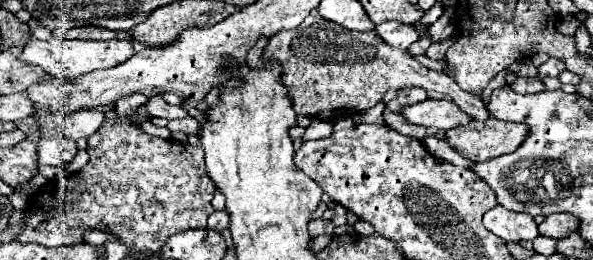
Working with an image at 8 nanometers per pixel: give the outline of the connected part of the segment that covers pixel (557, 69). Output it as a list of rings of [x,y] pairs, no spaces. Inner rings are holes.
[[[549,58],[545,64],[541,64],[539,68],[539,76],[545,78],[545,76],[559,76],[563,70],[565,70],[565,64],[557,58]]]

